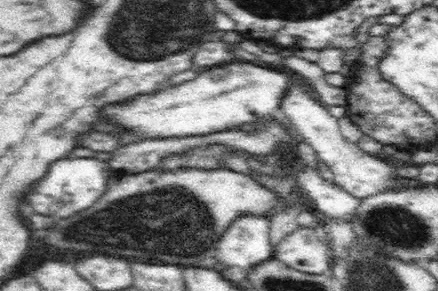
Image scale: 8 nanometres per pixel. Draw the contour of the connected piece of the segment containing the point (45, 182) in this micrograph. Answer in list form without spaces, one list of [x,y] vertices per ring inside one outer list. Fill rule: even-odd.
[[[68,158],[60,159],[50,164],[48,174],[38,182],[38,186],[28,194],[28,206],[44,216],[68,218],[74,212],[90,208],[97,198],[106,192],[108,179],[115,176],[114,170],[106,161],[97,158]]]

